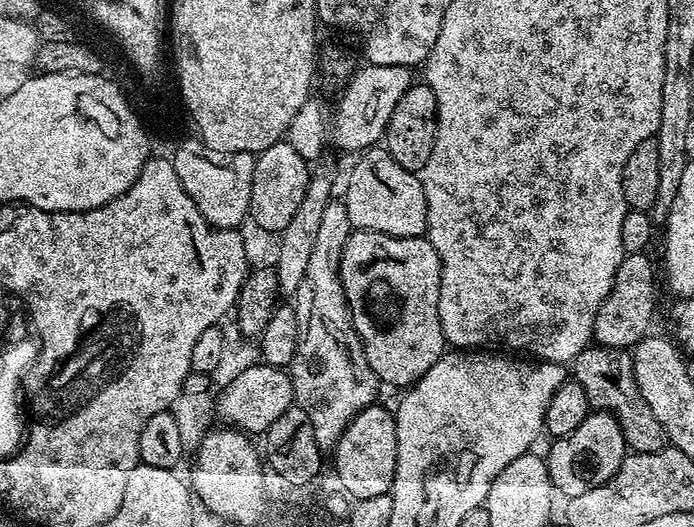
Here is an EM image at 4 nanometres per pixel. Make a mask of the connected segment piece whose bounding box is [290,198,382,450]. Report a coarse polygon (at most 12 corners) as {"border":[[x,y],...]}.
{"border":[[333,198],[298,282],[292,395],[322,450],[377,403],[340,277]]}

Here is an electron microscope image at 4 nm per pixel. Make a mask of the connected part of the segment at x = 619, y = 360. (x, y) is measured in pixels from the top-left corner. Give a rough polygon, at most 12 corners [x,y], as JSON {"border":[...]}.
{"border":[[583,348],[570,361],[589,409],[609,412],[632,452],[668,444],[626,348]]}

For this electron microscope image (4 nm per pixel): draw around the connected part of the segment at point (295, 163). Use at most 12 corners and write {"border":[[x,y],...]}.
{"border":[[287,142],[256,156],[248,214],[279,234],[306,195],[309,161]]}

